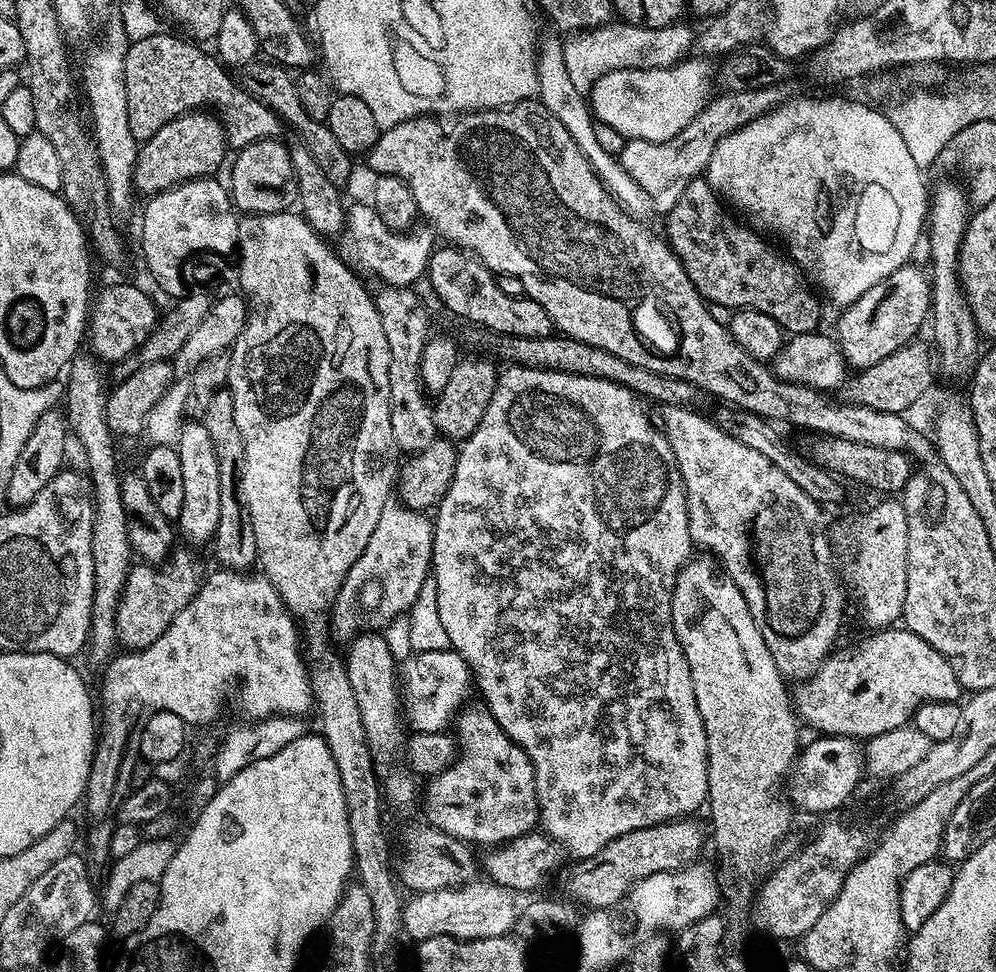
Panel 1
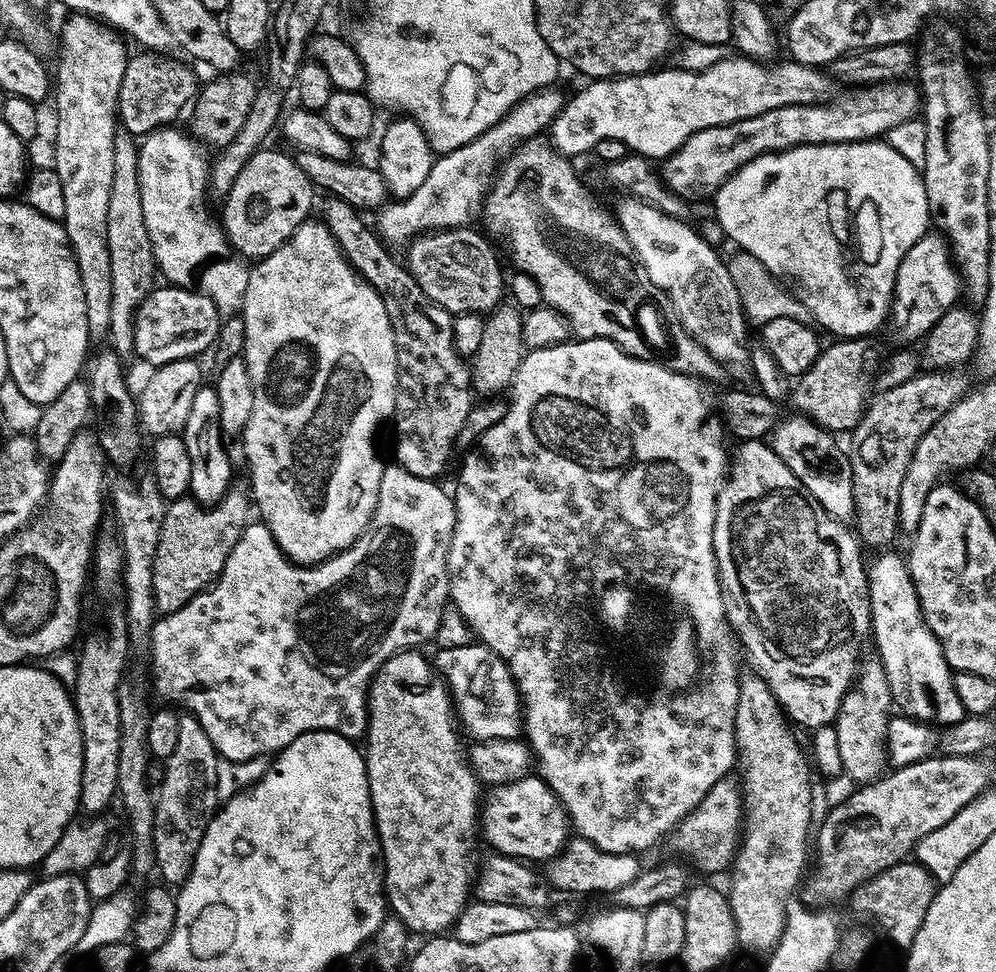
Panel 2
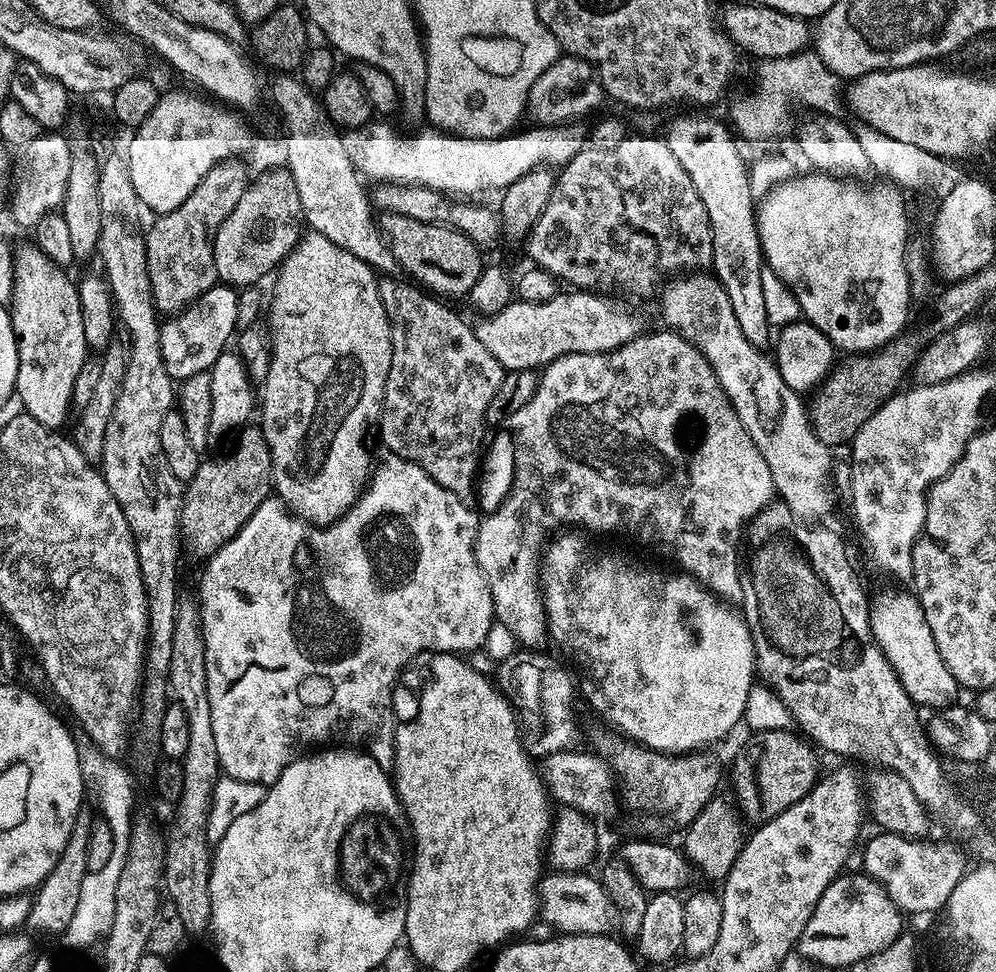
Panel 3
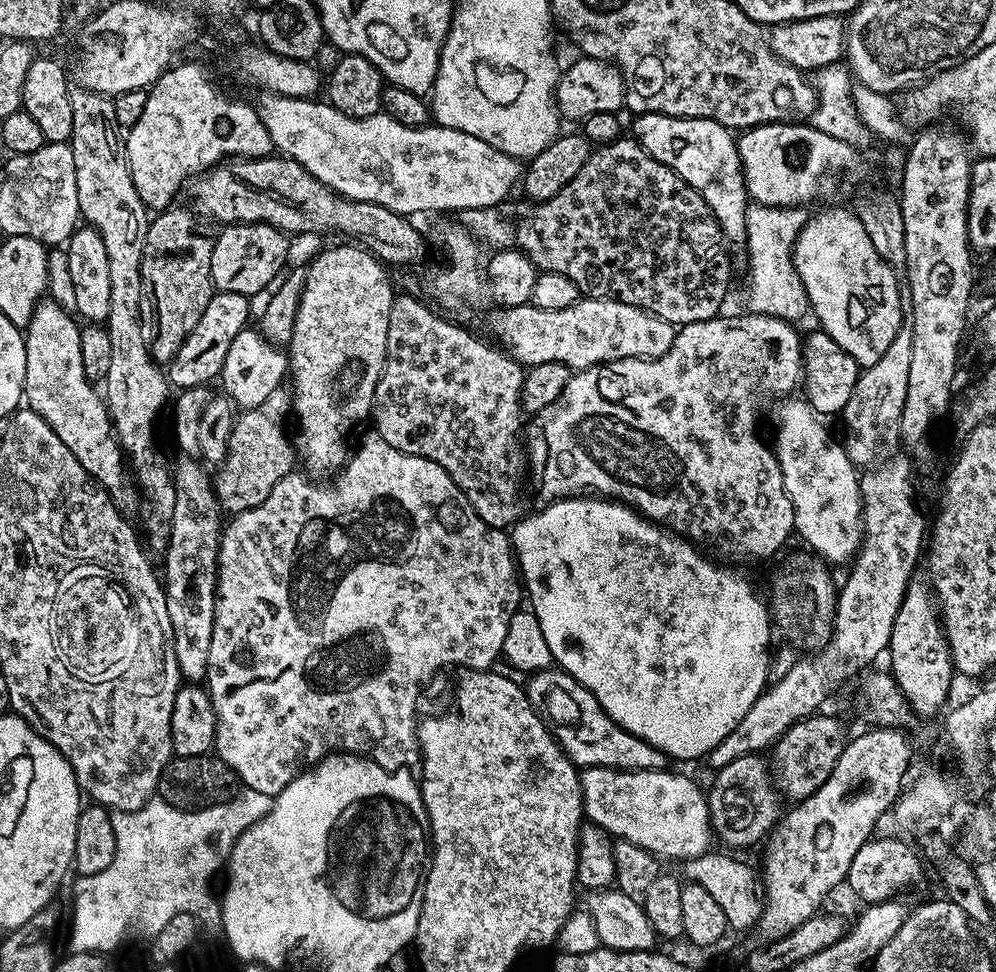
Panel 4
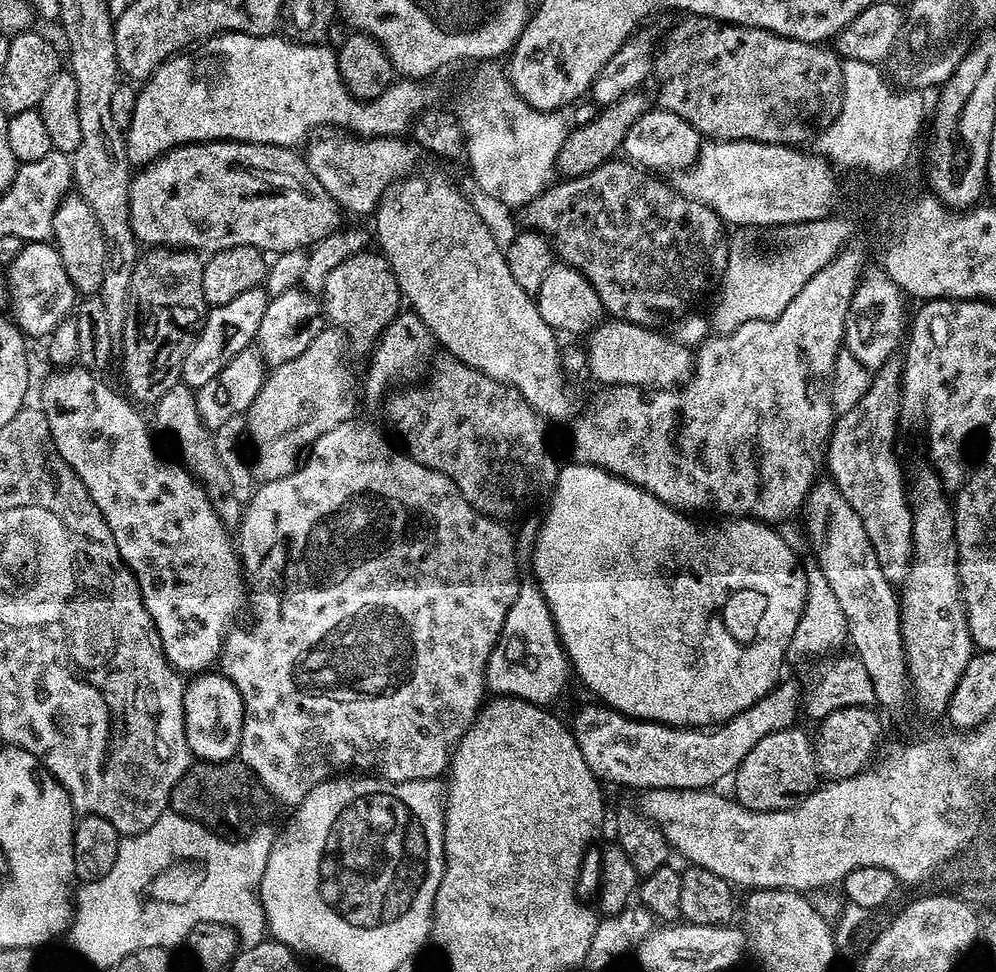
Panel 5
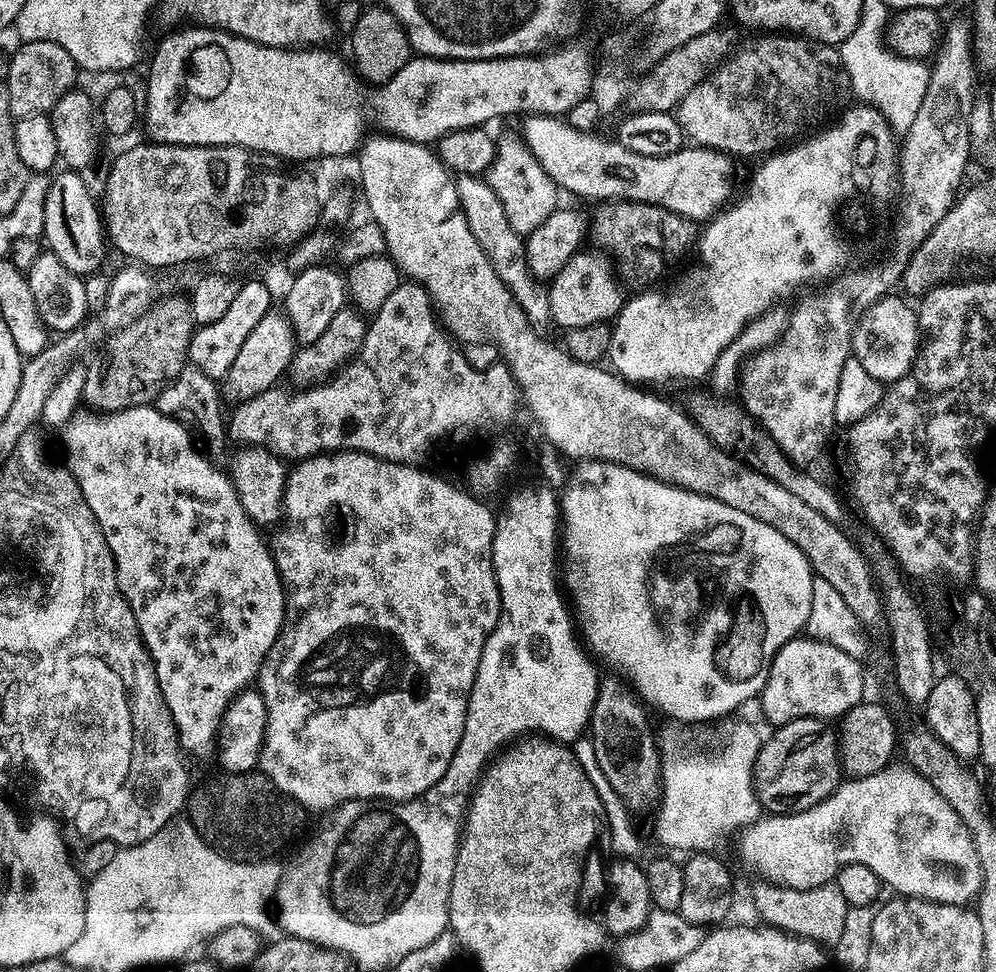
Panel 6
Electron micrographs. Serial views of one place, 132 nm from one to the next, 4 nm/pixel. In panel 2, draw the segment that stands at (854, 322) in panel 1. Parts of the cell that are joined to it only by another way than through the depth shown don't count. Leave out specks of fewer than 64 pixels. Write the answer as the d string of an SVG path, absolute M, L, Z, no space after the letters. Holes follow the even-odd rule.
M929 231L918 242L914 242L914 246L910 246L898 266L890 313L893 338L901 340L904 343L901 345L908 346L911 340L919 341L927 337L938 318L942 318L946 310L957 307L959 300L956 299L959 296L962 296L962 281L952 249L939 231Z

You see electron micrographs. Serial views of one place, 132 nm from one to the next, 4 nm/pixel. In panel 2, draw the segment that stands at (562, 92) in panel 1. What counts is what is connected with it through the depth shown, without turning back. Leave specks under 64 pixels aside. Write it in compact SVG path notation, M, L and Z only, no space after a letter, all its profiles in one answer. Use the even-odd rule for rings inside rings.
M627 194L614 207L616 222L620 224L633 247L634 254L645 267L650 282L668 296L671 311L694 339L721 365L740 364L749 359L750 352L744 348L744 307L730 278L730 270L725 257L716 253L695 227L691 228L687 219L667 216L652 204L638 200Z

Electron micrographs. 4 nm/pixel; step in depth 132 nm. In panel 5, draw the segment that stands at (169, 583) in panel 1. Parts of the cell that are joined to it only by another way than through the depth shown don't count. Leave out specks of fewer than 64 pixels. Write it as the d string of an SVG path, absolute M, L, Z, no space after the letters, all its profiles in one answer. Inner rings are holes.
M325 326L298 358L282 362L265 375L262 390L258 390L258 398L246 413L246 433L256 451L250 467L260 484L286 478L319 436L353 419L356 404L352 401L352 372L340 357L344 344L346 348L346 337L339 328Z

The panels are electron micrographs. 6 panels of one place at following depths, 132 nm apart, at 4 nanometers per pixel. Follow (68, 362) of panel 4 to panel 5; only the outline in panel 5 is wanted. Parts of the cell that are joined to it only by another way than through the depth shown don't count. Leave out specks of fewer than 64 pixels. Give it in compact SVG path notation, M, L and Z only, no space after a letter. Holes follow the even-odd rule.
M69 366L63 370L53 371L53 373L53 376L45 382L44 389L40 392L40 400L38 400L39 407L43 408L46 418L50 422L52 441L58 450L58 454L62 454L62 458L72 467L74 474L78 474L78 478L82 478L90 498L96 503L102 518L110 526L110 534L114 534L118 554L123 558L125 566L132 571L138 582L142 602L146 606L146 610L156 627L156 632L160 636L160 645L164 647L164 657L181 674L199 674L209 671L220 659L220 651L224 649L224 640L228 637L228 633L233 631L234 625L237 623L235 620L239 618L240 611L244 608L244 600L246 604L246 580L242 575L242 565L237 545L234 543L233 537L232 540L228 537L229 529L218 518L210 498L204 493L204 488L192 479L191 472L183 466L175 468L174 465L167 464L156 453L156 444L152 441L153 433L150 431L149 421L147 424L136 413L137 405L131 399L123 396L123 400L110 385L103 384L100 381L101 377L97 373L90 372L87 368Z

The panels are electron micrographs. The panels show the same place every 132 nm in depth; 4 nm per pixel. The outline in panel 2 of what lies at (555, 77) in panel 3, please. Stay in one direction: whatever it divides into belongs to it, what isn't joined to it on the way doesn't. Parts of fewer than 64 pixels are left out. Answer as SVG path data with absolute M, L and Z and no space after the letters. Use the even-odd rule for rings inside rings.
M556 86L539 88L532 95L518 101L498 123L487 128L466 146L437 155L430 174L426 182L422 182L417 195L405 200L393 199L379 209L380 239L389 246L404 246L421 233L443 232L445 228L463 228L471 225L472 219L478 216L478 205L485 195L486 182L495 177L501 161L511 156L521 142L539 137L543 128L544 131L551 129L557 114L564 109L566 96L558 89Z

